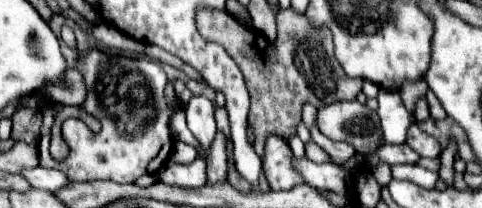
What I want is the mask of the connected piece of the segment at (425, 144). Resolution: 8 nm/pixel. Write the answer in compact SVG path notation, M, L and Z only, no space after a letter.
M414 122L414 124L410 126L410 130L408 130L406 144L408 144L414 152L418 152L422 158L438 158L440 152L442 152L440 142L438 142L434 136L422 132L422 130L416 126L416 122Z

